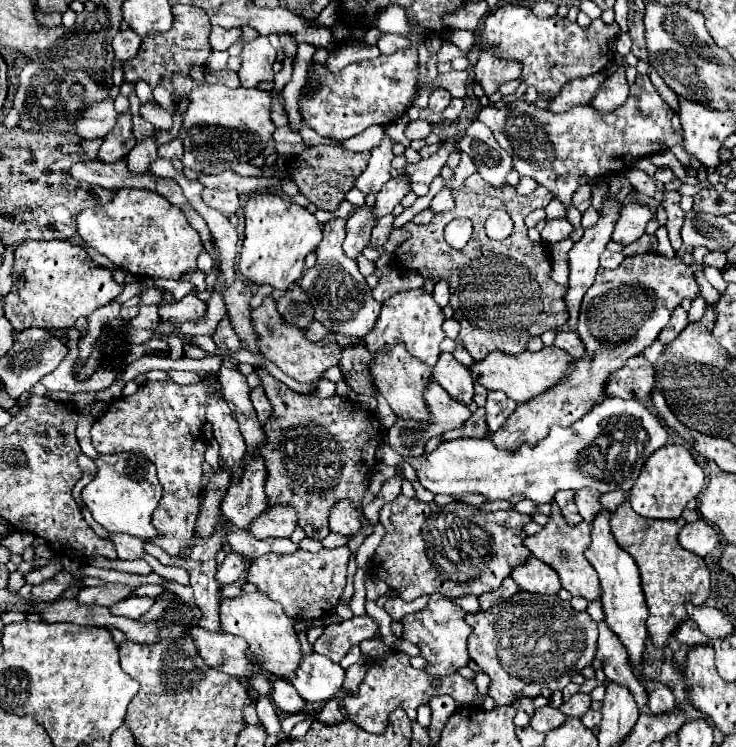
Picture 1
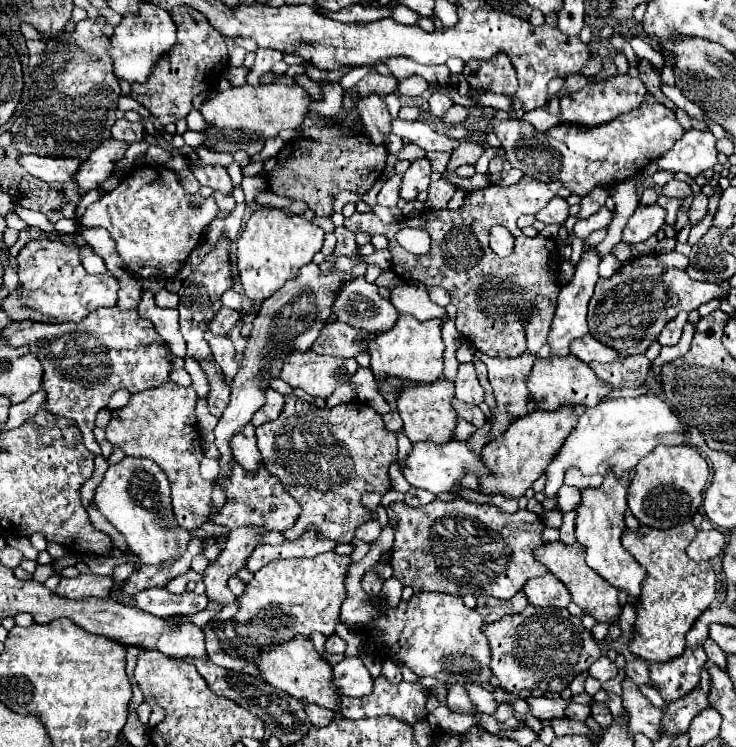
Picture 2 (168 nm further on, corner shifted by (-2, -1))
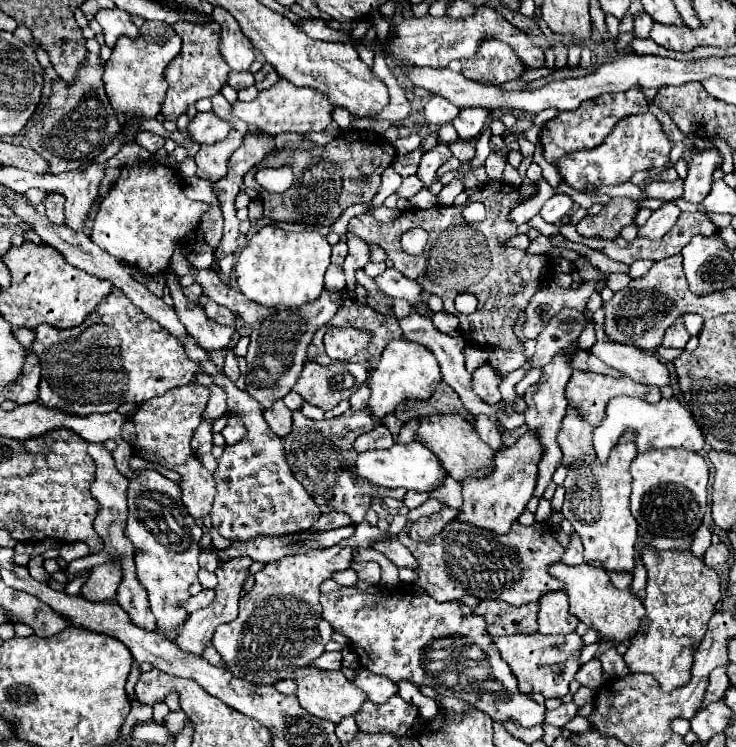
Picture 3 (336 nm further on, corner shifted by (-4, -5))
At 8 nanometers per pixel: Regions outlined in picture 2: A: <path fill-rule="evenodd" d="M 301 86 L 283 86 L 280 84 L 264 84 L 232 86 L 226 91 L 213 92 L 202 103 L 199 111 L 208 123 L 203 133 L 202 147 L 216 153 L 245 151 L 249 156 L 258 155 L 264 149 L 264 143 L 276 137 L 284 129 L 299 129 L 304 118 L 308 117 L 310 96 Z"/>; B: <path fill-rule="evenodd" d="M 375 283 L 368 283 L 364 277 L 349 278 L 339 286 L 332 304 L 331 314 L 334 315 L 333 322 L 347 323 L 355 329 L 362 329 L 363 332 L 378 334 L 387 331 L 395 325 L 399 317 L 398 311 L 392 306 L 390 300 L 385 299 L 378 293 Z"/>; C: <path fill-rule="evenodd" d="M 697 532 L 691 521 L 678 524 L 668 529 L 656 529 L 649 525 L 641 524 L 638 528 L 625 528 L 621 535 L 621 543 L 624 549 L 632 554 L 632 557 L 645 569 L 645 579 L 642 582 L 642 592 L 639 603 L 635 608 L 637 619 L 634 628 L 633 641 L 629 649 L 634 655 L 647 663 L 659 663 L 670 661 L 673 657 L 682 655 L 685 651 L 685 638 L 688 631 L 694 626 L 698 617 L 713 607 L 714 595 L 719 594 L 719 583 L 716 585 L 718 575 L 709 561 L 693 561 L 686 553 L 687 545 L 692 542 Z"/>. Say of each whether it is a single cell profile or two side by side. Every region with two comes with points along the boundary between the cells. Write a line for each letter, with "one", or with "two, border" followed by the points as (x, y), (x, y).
A: one
B: one
C: one

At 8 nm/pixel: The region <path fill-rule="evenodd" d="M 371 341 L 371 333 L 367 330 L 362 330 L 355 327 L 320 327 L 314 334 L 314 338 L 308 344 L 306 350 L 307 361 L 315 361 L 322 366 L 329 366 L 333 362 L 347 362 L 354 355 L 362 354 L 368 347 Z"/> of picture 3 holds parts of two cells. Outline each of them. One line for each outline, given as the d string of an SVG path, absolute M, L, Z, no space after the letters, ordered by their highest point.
M328 327L323 342L330 363L347 362L362 354L371 341L371 333L355 327Z
M320 327L314 334L314 338L308 344L306 350L307 361L315 361L322 366L329 366L330 360L325 352L323 337L326 334L326 327Z

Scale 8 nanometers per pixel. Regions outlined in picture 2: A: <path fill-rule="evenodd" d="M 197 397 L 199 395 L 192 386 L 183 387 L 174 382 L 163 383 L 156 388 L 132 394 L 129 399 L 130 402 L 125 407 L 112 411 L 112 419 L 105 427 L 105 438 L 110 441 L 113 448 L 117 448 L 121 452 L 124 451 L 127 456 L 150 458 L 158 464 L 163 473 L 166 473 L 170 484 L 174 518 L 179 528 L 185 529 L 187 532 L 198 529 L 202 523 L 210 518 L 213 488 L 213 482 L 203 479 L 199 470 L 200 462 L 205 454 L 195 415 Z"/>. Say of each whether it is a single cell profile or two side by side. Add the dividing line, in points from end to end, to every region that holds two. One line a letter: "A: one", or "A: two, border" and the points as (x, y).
A: one

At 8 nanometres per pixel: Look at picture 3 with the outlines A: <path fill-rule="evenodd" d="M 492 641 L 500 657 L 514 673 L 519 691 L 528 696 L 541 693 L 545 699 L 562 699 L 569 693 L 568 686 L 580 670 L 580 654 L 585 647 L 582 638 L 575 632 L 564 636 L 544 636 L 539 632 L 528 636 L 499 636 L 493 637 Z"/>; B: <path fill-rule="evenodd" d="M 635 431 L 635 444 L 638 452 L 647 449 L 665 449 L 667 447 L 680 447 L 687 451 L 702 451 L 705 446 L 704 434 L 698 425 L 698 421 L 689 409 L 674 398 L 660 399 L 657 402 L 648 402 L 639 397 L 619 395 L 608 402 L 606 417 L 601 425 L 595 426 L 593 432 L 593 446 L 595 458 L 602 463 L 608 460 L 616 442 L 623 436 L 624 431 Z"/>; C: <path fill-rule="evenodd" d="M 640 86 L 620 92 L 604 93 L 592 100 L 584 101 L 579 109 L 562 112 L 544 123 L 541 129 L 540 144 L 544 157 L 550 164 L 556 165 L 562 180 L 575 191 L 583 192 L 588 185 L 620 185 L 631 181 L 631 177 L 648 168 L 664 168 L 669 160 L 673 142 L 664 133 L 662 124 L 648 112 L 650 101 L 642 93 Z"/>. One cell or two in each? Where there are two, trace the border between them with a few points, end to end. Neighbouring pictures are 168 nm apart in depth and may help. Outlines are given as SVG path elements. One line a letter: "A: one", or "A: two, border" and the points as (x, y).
A: one
B: one
C: two, border (647, 112), (624, 117), (611, 130), (602, 143), (590, 149), (571, 151), (556, 165)

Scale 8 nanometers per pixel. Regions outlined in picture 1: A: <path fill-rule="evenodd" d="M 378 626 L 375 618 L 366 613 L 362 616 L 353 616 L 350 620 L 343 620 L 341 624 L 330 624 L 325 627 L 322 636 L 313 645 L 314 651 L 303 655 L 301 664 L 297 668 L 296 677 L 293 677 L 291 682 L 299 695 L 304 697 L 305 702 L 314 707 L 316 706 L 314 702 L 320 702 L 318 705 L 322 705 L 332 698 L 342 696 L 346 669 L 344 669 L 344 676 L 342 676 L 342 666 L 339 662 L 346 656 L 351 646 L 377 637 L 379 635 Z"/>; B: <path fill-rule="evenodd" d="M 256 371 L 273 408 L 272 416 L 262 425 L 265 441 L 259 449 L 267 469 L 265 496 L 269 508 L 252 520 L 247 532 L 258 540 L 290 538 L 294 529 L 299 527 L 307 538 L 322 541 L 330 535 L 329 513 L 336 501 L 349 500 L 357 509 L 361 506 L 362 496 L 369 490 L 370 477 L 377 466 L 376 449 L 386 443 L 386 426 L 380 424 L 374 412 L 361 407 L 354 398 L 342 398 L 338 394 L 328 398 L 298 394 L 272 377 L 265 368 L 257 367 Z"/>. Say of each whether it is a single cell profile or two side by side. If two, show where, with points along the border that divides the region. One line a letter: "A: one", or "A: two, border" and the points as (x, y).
A: two, border (314, 651), (326, 655), (338, 663)
B: two, border (269, 507), (277, 504), (289, 505), (295, 512), (297, 526)

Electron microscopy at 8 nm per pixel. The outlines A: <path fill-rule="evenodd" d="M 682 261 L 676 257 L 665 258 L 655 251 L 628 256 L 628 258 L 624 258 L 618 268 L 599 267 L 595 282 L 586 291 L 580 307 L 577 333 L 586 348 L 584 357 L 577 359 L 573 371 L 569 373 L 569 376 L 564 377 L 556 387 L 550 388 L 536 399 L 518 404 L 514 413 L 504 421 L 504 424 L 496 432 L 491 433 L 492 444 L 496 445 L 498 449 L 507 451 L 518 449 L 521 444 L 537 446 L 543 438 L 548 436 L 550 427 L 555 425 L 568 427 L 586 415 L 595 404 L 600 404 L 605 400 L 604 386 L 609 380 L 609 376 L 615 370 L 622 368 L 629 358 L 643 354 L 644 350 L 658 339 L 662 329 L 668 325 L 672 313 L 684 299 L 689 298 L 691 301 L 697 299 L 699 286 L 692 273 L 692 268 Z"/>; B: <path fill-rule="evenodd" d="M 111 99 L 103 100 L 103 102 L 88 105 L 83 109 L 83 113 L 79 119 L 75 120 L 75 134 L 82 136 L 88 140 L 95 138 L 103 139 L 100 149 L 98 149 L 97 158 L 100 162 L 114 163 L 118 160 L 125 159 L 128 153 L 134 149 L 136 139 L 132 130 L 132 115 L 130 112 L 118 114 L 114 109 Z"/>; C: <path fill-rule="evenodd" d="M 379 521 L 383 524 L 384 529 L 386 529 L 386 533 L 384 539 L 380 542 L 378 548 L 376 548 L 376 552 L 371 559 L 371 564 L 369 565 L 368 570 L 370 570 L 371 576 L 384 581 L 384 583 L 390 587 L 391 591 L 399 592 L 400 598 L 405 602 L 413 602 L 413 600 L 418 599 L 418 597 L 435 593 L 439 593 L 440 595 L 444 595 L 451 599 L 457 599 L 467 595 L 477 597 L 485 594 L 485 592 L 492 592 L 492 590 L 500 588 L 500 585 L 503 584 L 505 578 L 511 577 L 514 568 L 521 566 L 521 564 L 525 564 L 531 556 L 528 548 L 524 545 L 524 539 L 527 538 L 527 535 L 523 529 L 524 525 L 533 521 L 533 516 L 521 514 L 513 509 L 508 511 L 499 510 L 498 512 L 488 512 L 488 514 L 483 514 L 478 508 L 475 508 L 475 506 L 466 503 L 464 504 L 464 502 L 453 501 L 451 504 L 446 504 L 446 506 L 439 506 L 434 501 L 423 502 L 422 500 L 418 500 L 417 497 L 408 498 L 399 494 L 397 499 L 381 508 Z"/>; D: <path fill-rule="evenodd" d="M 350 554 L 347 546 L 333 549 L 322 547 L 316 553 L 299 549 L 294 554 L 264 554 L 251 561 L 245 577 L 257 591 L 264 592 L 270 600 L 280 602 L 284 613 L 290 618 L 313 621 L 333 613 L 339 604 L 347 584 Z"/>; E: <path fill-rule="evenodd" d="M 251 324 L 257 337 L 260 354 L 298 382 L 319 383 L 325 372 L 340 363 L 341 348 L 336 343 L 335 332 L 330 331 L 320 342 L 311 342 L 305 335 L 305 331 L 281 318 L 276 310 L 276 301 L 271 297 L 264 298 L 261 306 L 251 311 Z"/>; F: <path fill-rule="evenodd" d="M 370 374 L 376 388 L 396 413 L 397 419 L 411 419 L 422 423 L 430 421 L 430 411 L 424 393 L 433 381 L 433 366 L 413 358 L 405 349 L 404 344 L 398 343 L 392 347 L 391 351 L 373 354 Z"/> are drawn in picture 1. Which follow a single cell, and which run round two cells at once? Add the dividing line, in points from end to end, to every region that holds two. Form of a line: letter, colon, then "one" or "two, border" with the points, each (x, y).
A: one
B: two, border (119, 114), (116, 117), (114, 127), (103, 139)
C: one
D: one
E: one
F: one

